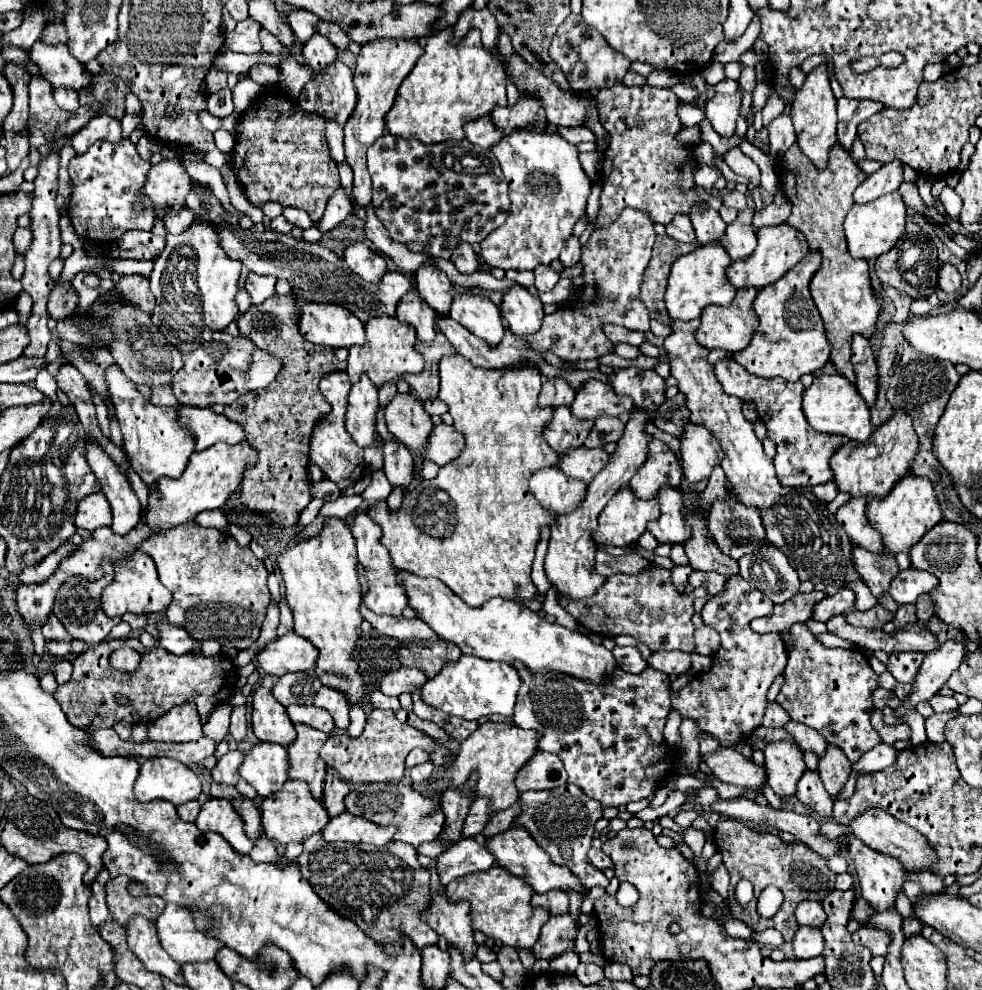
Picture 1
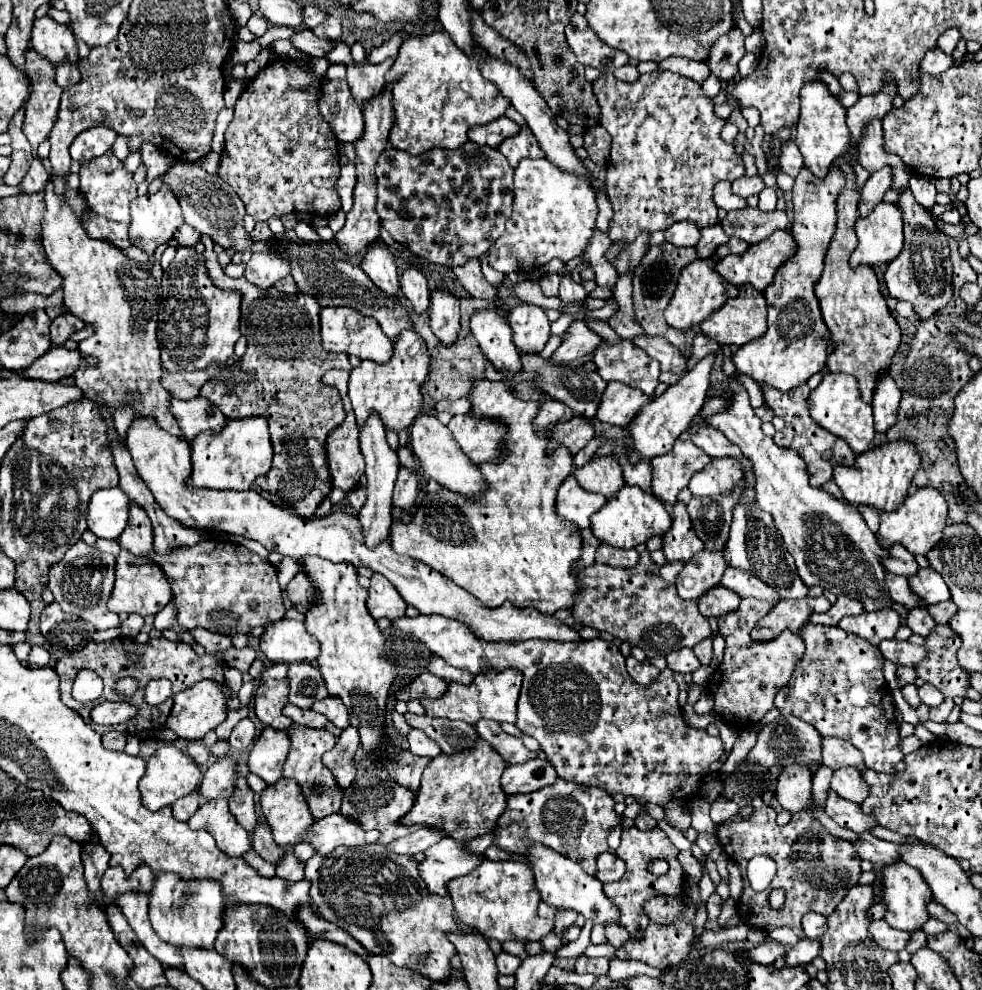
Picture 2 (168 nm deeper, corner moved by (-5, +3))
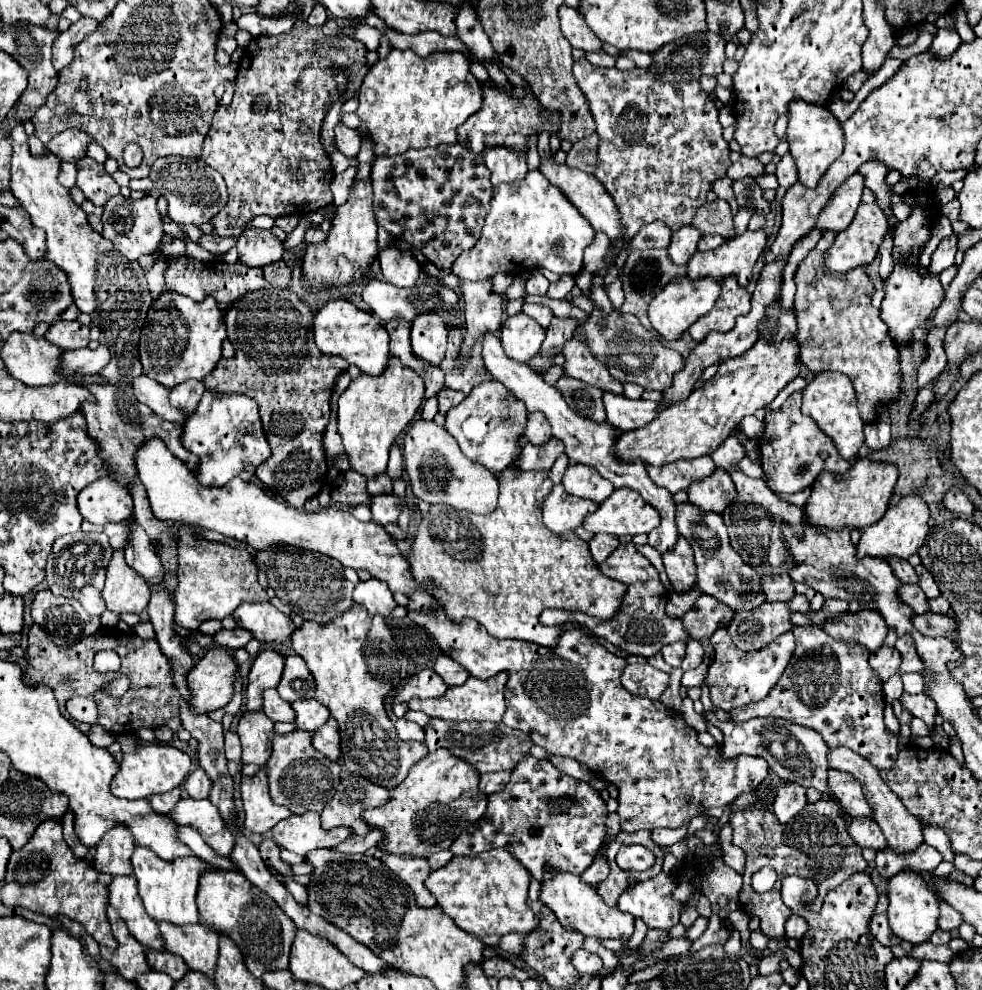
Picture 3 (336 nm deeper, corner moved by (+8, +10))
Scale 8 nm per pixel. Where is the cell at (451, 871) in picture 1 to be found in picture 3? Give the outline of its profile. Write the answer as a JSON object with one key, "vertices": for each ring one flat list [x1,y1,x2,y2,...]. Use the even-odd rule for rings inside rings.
{"vertices":[[382,855,382,865,396,873,404,885,408,885,416,897,418,907,434,907,434,895,424,887,424,881,430,873,428,861,420,857,394,857,394,855]]}

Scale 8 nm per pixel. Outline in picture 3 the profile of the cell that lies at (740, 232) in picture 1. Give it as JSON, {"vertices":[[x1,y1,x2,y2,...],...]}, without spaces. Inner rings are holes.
{"vertices":[[702,235,698,241,698,251,712,251,720,247,726,239,722,235]]}

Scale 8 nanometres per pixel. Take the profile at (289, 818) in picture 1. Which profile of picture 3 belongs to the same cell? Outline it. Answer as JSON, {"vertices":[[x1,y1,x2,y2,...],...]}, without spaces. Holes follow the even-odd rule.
{"vertices":[[260,769,254,777,242,777,240,793,246,813,244,827,252,833,266,835,278,821,292,815,286,807,274,805,274,801,270,799,264,769]]}

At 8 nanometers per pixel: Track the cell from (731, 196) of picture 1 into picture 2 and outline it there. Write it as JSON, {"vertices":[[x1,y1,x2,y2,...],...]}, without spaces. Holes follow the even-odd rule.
{"vertices":[[753,176,753,178,737,178,733,182,733,194,741,196,741,198,749,198,753,194,759,194,763,190,763,180,761,176]]}

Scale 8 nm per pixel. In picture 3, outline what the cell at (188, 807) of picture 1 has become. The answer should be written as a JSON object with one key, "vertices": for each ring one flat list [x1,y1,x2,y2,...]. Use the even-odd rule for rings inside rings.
{"vertices":[[176,787,176,789,168,791,168,793,160,793,160,795,154,795,154,797,148,797,148,801,150,801,150,805,152,805,152,809,154,809,156,813,168,815,170,809,178,803,180,797,182,797,182,791]]}

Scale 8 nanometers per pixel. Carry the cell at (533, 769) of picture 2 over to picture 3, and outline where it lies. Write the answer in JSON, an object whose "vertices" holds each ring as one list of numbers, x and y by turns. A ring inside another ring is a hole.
{"vertices":[[484,773,480,775,480,789,486,795,498,793,508,785,508,781,510,781,510,773]]}

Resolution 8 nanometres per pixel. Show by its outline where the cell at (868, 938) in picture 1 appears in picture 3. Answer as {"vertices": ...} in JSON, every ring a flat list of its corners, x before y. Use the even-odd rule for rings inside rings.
{"vertices":[[876,915,874,921,870,921,870,931,874,933,876,941,880,941,880,943,886,945,886,947,894,947,894,945,902,943,900,937,894,935,894,931,890,929,886,915]]}

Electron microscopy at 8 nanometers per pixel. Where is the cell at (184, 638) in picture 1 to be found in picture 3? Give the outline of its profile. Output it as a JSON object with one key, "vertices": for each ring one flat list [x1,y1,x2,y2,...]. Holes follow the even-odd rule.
{"vertices":[[236,627,236,629,232,629,232,631,224,631,224,629,218,631,218,633,214,635,214,639,216,639,218,645,234,651,234,649,238,649,238,647,244,647,250,639,254,639,254,635,252,635,250,631,246,631,246,629]]}

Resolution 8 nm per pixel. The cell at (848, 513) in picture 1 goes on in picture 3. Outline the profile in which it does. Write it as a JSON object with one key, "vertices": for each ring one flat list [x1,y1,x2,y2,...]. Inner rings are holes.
{"vertices":[[888,561,900,583,918,583,918,575,908,561]]}

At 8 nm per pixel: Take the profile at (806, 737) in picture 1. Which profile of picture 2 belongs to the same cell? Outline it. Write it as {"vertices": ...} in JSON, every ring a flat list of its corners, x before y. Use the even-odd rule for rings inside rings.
{"vertices":[[821,736,821,758,823,758,823,764,833,770,845,768,845,766,855,766,861,772,865,770,863,756,859,756,859,750,847,744,847,740,839,740,835,736]]}

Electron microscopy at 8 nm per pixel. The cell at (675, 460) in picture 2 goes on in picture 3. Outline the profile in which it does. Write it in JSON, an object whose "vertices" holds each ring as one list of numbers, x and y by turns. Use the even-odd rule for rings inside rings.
{"vertices":[[698,457,694,461,674,461,664,467,646,467,650,479,668,489,670,493,686,491,692,481,702,481,710,477,716,469,712,457]]}

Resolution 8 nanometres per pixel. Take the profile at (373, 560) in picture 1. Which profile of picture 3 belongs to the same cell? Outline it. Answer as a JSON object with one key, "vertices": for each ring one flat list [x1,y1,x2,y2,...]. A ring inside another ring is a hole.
{"vertices":[[378,579,360,581,354,589,354,603,364,607,370,615,382,615,382,617,388,617,396,607,392,591,384,581]]}

